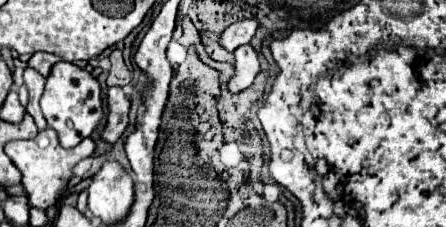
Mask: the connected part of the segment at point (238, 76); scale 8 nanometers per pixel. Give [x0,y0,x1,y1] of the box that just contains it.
[228,44,260,94]

